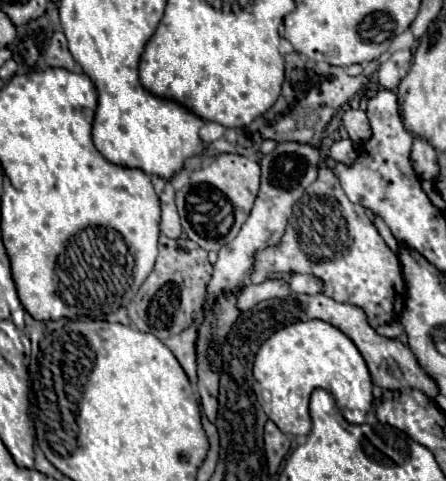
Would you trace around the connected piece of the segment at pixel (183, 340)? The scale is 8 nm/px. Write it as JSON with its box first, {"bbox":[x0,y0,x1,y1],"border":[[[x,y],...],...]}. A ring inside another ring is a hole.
{"bbox":[165,318,201,384],"border":[[[201,318],[193,322],[193,328],[187,328],[179,336],[171,336],[165,340],[165,346],[175,354],[179,364],[183,366],[185,374],[189,376],[191,384],[197,382],[197,364],[195,364],[195,338],[197,338],[197,324],[201,324]]]}

